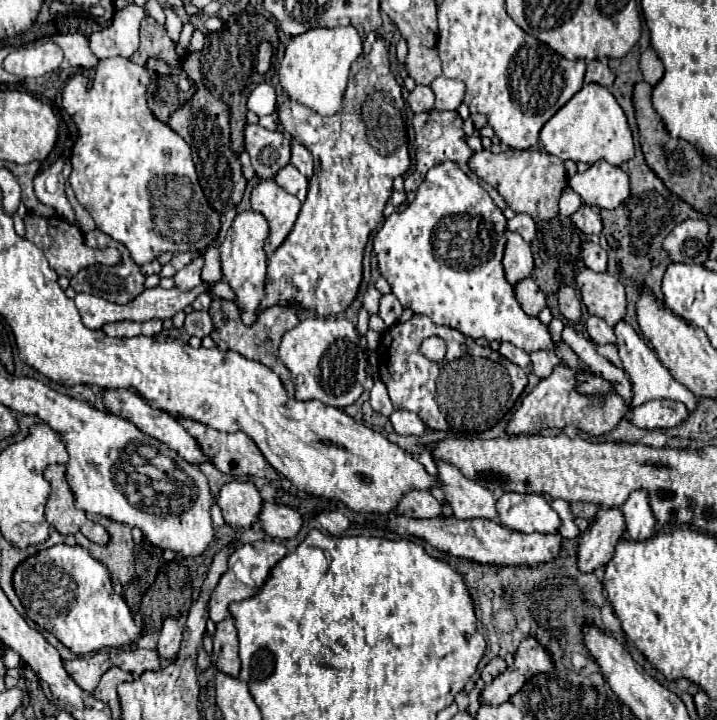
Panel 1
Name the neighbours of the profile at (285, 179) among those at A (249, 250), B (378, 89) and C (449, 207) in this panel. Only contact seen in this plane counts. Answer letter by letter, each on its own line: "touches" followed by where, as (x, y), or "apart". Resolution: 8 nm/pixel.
A: apart
B: touches (307, 191)
C: apart

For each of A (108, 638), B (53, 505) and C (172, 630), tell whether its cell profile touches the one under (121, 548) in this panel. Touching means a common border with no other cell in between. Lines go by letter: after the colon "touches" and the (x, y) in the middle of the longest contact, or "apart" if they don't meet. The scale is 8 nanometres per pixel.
A: touches (98, 561)
B: touches (91, 539)
C: apart

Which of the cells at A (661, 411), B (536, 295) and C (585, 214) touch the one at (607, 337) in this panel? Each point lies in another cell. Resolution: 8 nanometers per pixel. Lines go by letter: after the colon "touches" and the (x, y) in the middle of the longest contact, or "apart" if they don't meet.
A: apart
B: apart
C: apart

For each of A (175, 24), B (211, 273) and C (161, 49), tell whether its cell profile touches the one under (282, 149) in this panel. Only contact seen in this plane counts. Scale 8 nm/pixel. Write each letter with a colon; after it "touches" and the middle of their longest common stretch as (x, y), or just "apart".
A: apart
B: apart
C: apart

